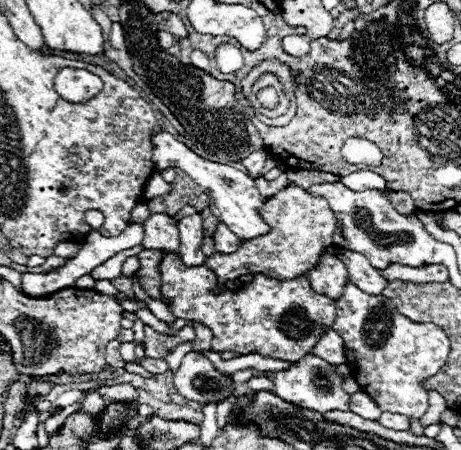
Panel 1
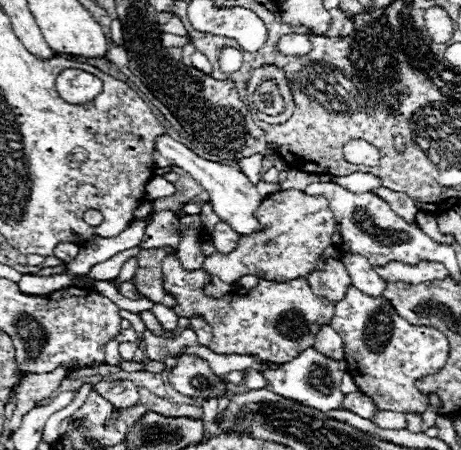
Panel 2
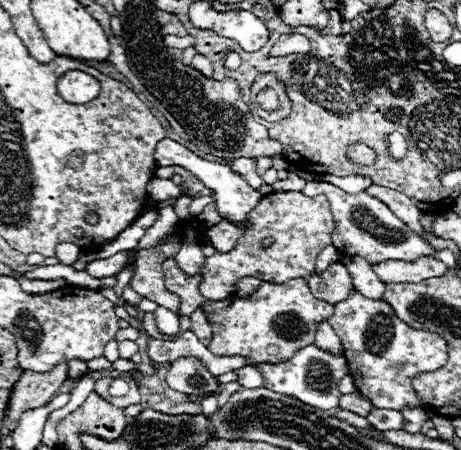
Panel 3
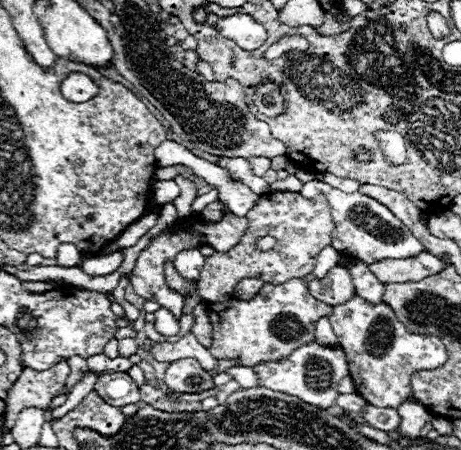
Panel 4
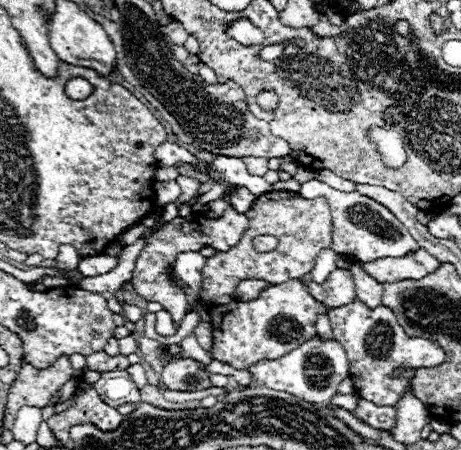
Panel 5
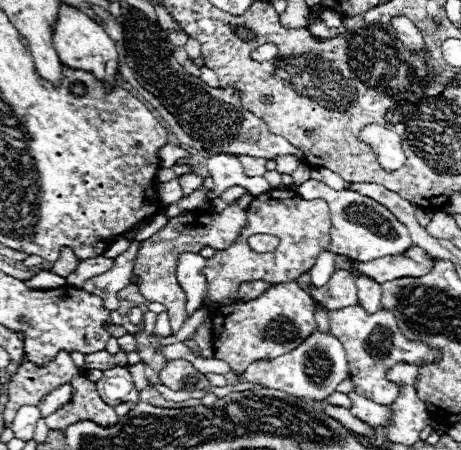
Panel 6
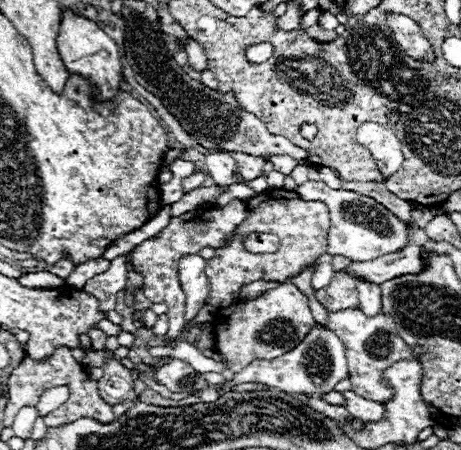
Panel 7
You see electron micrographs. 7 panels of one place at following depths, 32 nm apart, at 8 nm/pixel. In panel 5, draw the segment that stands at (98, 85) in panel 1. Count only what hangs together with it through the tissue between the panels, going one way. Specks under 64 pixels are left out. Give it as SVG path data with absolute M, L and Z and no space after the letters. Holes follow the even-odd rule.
M72 78L68 84L66 84L66 94L70 96L70 98L74 98L74 100L82 100L82 98L86 98L88 94L92 92L92 86L86 82L86 80L82 80L82 78Z

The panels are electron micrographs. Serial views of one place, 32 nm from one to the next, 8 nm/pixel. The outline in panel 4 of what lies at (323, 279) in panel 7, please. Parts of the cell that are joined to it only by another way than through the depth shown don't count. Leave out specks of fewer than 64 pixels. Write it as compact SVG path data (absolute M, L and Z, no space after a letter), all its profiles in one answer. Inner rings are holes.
M332 246L324 248L316 258L316 266L312 270L312 276L314 278L324 278L324 274L328 274L328 270L332 270L332 266L336 266L338 258L340 258L340 254Z

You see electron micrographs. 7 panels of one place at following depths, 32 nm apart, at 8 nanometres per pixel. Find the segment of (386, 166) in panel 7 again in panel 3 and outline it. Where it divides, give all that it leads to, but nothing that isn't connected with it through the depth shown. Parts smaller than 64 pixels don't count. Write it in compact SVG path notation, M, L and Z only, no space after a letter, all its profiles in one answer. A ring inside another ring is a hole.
M388 134L388 152L392 154L392 158L404 158L404 150L406 150L406 142L400 134Z

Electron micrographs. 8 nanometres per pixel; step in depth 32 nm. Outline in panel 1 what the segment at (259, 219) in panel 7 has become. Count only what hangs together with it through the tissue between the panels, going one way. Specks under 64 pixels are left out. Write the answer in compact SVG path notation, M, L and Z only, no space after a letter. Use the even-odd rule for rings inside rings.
M288 186L276 196L268 198L260 208L260 216L272 230L260 238L240 242L232 254L212 254L206 258L206 266L216 274L218 286L226 288L228 280L238 280L246 274L268 274L268 278L298 278L316 268L324 248L332 244L336 232L336 216L330 210L326 198L312 196L298 186Z

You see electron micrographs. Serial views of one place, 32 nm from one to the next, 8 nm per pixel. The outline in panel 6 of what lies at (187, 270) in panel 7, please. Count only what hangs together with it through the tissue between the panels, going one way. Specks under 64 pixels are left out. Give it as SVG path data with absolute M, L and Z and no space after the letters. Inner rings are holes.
M182 254L178 258L176 276L186 294L186 314L188 316L192 316L196 310L204 306L204 298L208 290L204 272L202 272L204 266L206 266L206 258L202 258L200 254Z

